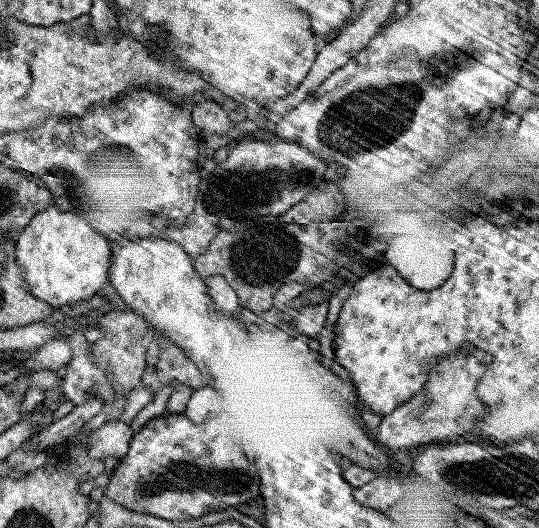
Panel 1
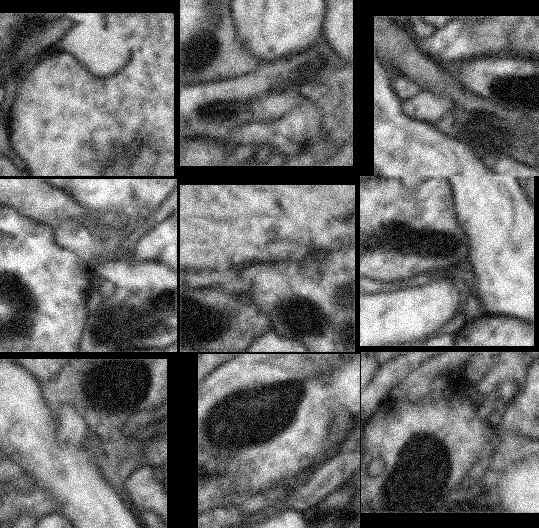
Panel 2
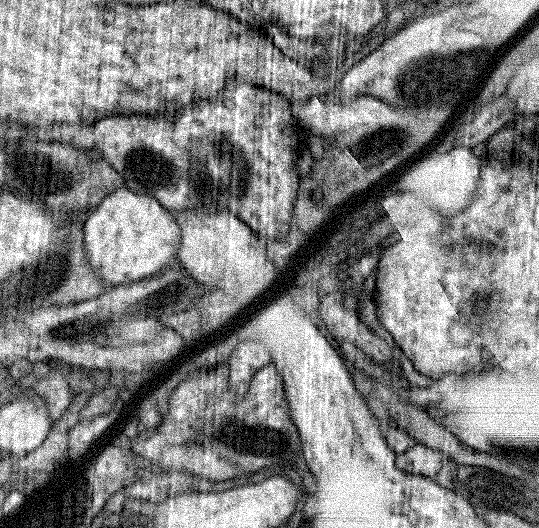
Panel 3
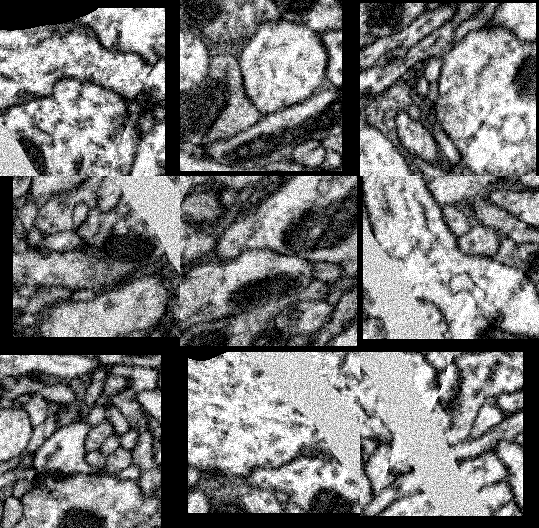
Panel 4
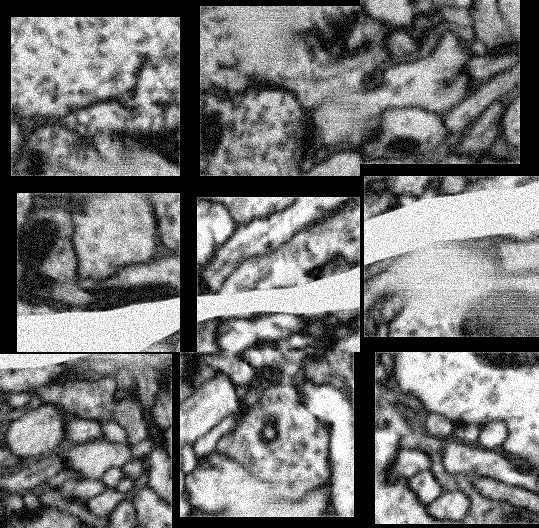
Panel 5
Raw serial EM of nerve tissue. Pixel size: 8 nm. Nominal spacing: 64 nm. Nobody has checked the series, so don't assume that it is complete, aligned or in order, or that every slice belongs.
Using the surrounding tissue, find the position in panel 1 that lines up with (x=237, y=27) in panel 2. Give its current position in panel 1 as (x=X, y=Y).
(x=22, y=275)

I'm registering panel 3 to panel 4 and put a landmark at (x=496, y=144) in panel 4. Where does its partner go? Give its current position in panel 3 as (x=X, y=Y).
(x=443, y=346)

